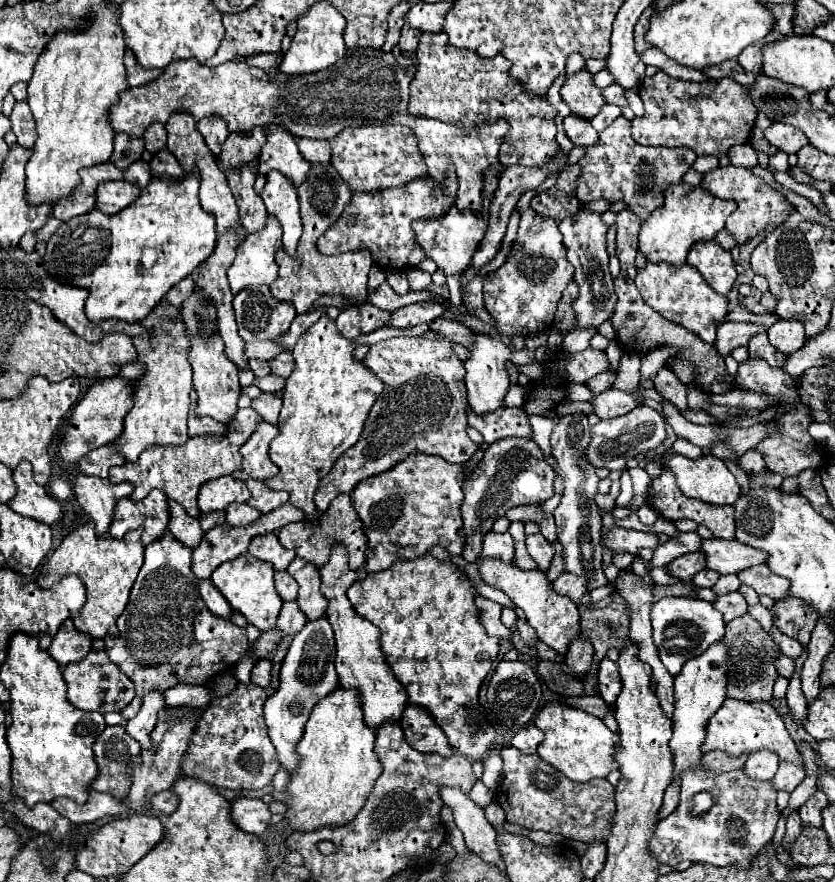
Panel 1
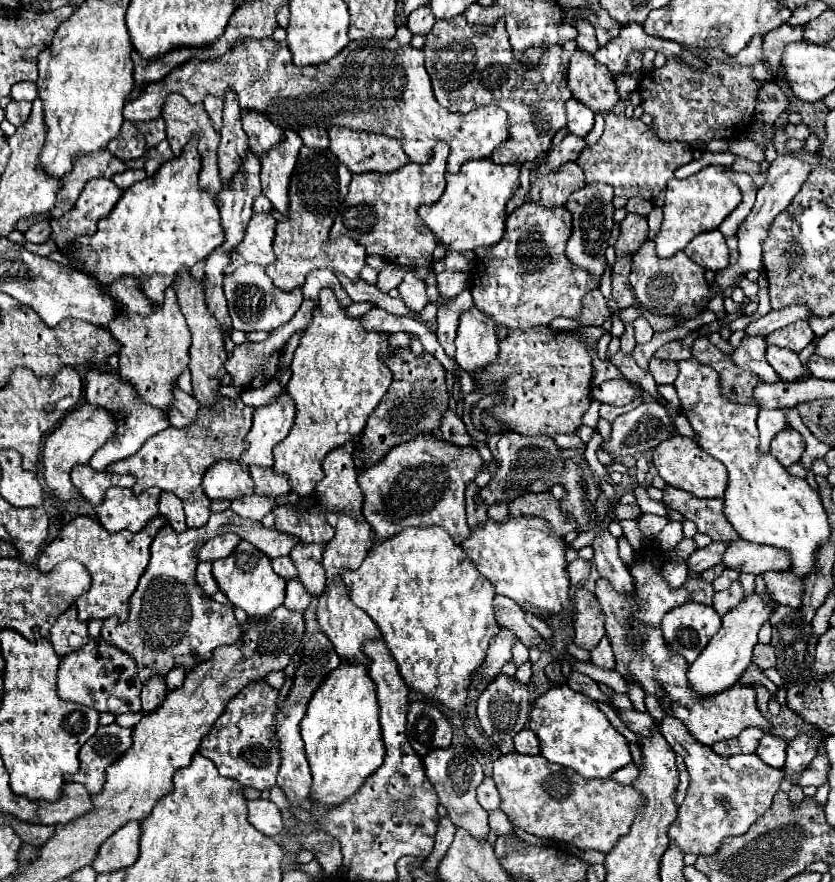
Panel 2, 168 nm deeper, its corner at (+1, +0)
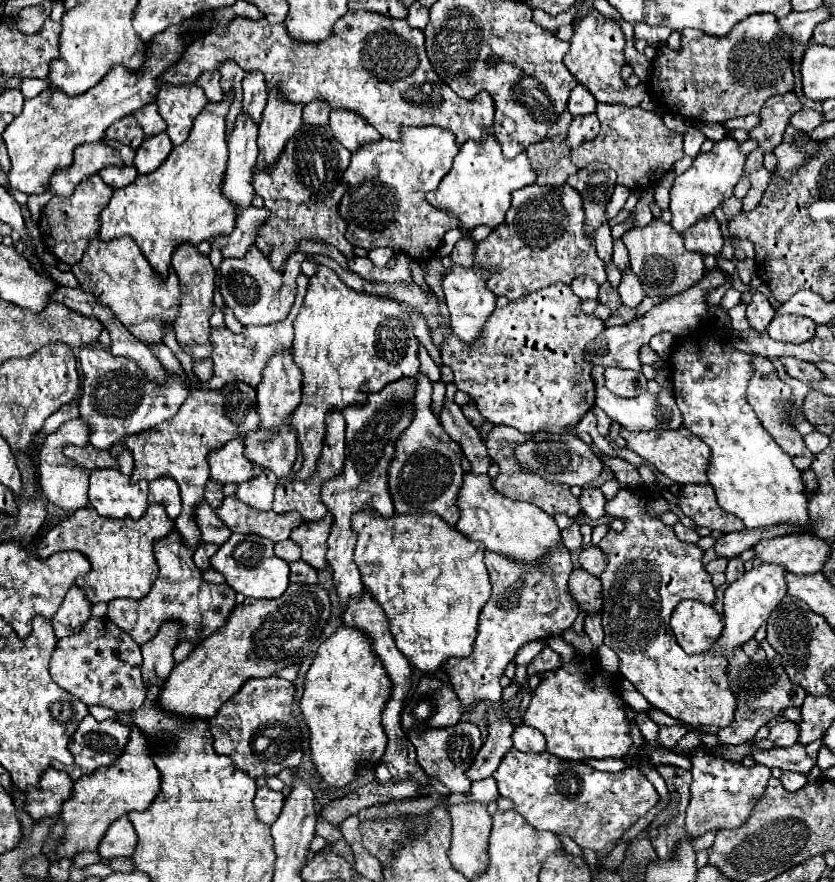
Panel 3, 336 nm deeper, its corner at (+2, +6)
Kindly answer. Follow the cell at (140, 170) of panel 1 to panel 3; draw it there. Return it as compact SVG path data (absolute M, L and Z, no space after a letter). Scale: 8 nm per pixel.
M109 165L109 167L103 167L99 171L99 177L113 189L121 189L121 187L127 187L129 183L135 181L137 177L137 169L131 165L123 165L123 167L115 167L115 165Z

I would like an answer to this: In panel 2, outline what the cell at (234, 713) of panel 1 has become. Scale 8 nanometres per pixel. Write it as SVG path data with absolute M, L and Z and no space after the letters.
M266 681L248 683L226 703L224 713L216 719L210 733L202 739L198 753L208 757L222 777L234 779L242 787L254 787L258 791L272 789L276 785L280 765L280 753L274 735L276 695L278 691L272 689Z

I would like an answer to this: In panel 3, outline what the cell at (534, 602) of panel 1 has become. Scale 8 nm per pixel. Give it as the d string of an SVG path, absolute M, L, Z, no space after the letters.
M487 473L463 475L457 505L459 505L459 521L455 527L461 533L465 533L471 541L485 543L485 549L503 553L515 561L537 563L543 557L543 553L547 553L553 545L561 543L561 531L551 515L547 515L533 503L513 501L501 495L499 491L495 491L493 481Z

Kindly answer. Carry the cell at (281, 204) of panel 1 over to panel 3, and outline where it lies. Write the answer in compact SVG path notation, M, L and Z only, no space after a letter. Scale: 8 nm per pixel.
M279 89L269 91L267 107L259 121L259 167L271 167L277 161L279 153L283 153L283 145L301 127L301 111L303 105L287 101Z

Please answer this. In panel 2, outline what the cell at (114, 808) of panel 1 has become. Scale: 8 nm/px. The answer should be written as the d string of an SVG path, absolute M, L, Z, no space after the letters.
M66 783L64 795L50 803L50 801L38 801L40 805L40 821L44 825L56 825L56 823L70 823L72 819L78 819L94 809L92 795L80 785L80 783Z

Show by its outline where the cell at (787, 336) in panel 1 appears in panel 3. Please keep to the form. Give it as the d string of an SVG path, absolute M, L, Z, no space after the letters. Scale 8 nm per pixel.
M775 313L771 323L767 325L769 337L785 343L803 343L815 335L815 323L801 315L781 315Z

